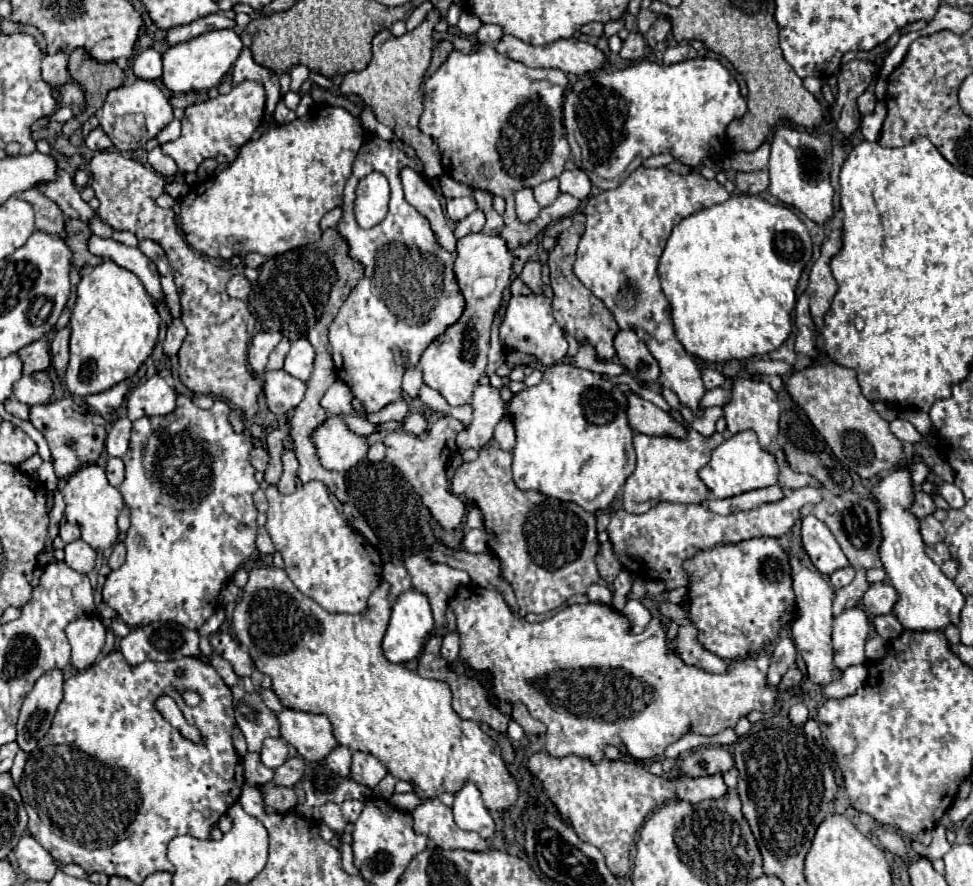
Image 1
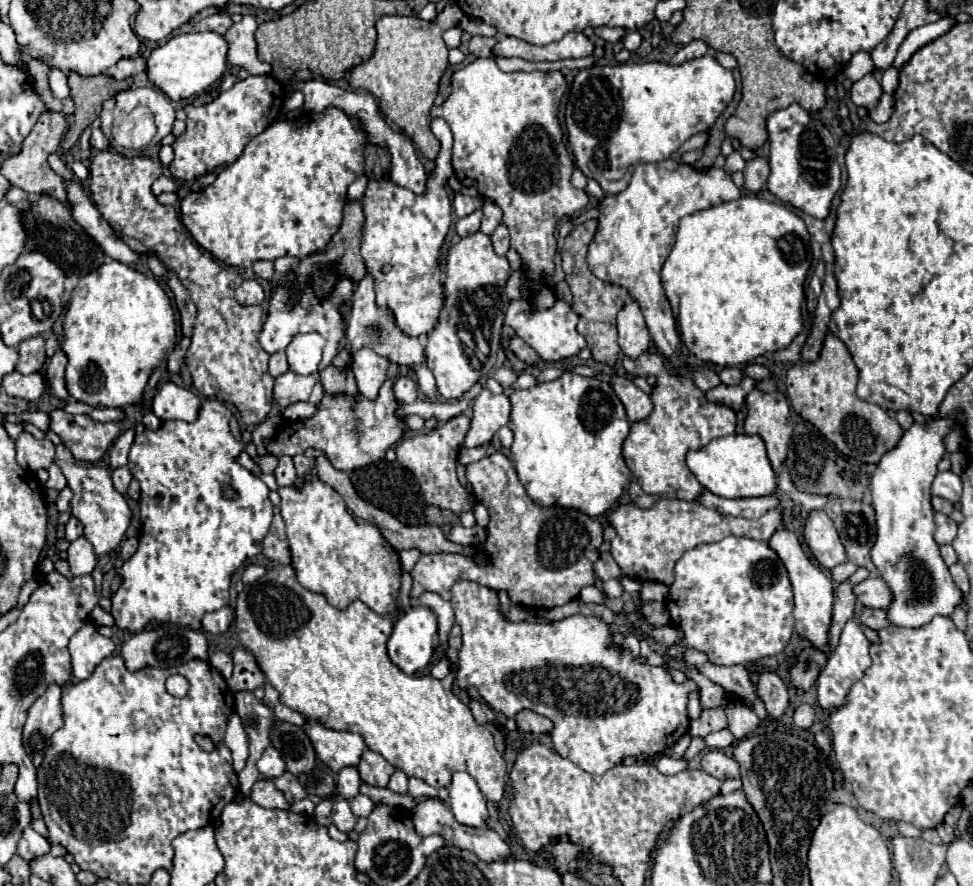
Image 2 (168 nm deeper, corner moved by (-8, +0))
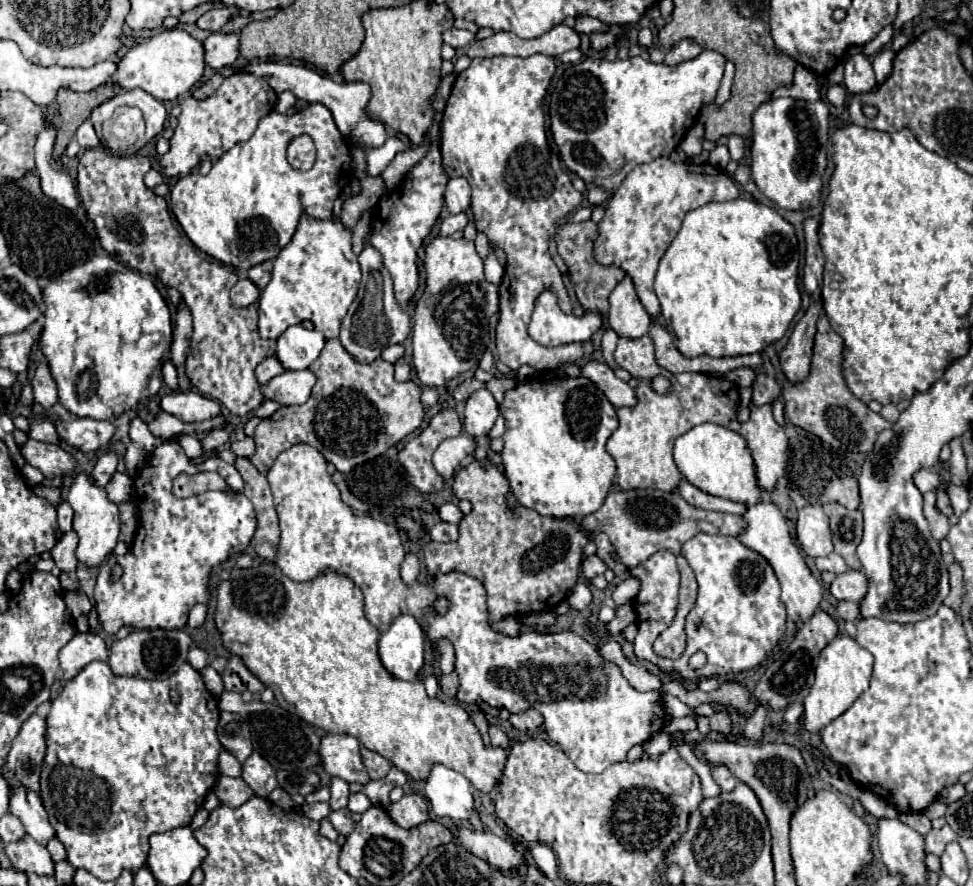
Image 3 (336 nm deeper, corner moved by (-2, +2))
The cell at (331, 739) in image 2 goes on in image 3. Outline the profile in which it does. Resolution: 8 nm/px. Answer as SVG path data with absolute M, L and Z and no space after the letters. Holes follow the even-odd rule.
M324 736L320 744L320 758L330 776L338 776L346 782L370 782L370 776L362 764L358 740L354 736Z

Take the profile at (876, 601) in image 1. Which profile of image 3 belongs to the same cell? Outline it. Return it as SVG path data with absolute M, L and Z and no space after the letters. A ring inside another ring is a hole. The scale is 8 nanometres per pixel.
M848 570L844 574L838 574L834 582L830 584L830 594L836 600L852 600L860 602L868 590L868 580L864 578L862 570Z

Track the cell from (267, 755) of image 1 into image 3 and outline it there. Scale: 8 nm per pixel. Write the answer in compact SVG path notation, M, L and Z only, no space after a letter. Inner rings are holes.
M252 754L242 766L242 780L252 788L252 792L260 798L268 798L268 794L278 786L274 768L260 758L260 754Z

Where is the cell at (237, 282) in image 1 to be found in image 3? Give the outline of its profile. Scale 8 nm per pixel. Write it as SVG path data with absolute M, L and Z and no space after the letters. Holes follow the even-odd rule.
M238 280L238 284L232 288L232 304L234 306L250 306L258 302L260 290L250 280Z

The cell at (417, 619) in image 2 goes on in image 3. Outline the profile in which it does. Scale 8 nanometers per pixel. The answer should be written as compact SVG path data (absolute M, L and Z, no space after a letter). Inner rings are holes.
M402 614L380 636L378 654L382 666L398 680L414 680L424 664L424 632L420 624Z

